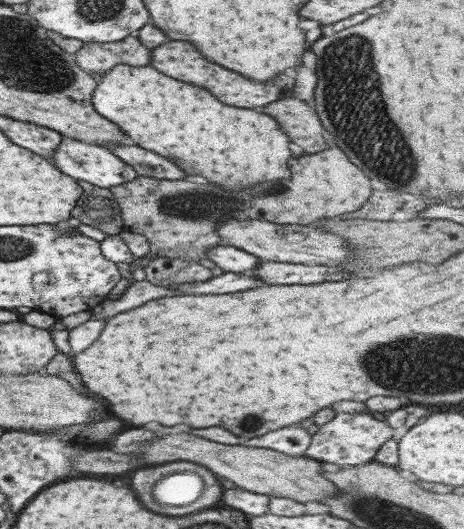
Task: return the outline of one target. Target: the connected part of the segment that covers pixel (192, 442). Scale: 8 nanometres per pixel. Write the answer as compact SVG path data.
M188 433L162 435L160 439L144 447L142 459L148 465L166 463L166 461L194 461L210 469L219 479L226 479L250 493L292 499L298 503L323 501L324 497L338 495L339 491L332 482L320 475L321 462L318 460L306 456L290 457L271 449L246 447L242 444L220 445L220 443L192 437Z

